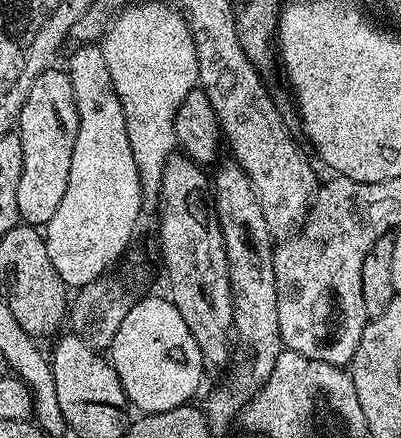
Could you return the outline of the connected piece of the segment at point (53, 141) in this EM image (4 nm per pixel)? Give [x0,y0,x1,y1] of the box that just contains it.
[16,69,78,228]

